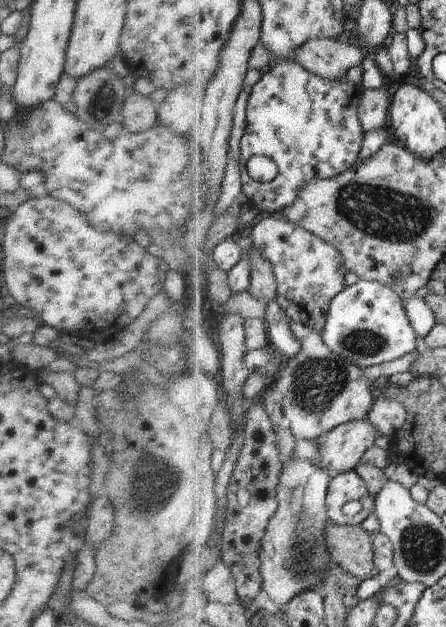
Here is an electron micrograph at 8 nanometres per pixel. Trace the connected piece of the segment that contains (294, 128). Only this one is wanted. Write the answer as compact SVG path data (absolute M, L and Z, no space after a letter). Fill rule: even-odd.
M296 58L290 59L289 61L283 61L274 63L267 71L260 72L258 70L249 70L247 72L247 78L245 78L245 87L251 86L254 87L252 90L252 94L250 96L250 100L248 102L248 116L247 116L247 127L242 138L241 142L241 158L238 160L238 166L235 166L237 171L238 178L238 189L242 189L244 194L249 199L249 203L252 206L258 207L261 211L270 212L271 214L284 214L284 211L287 208L290 208L297 200L300 194L300 190L307 182L314 180L315 178L323 178L329 179L342 173L348 172L352 170L359 162L362 151L365 147L365 138L367 132L365 131L363 122L360 118L360 109L362 106L362 98L363 98L363 86L353 86L347 82L346 79L341 81L333 81L330 79L325 79L319 77L318 75L312 74L306 67L303 67ZM256 155L264 155L272 160L275 160L275 163L279 166L280 172L279 177L272 182L260 182L255 180L253 176L250 174L250 169L248 168L249 162Z

